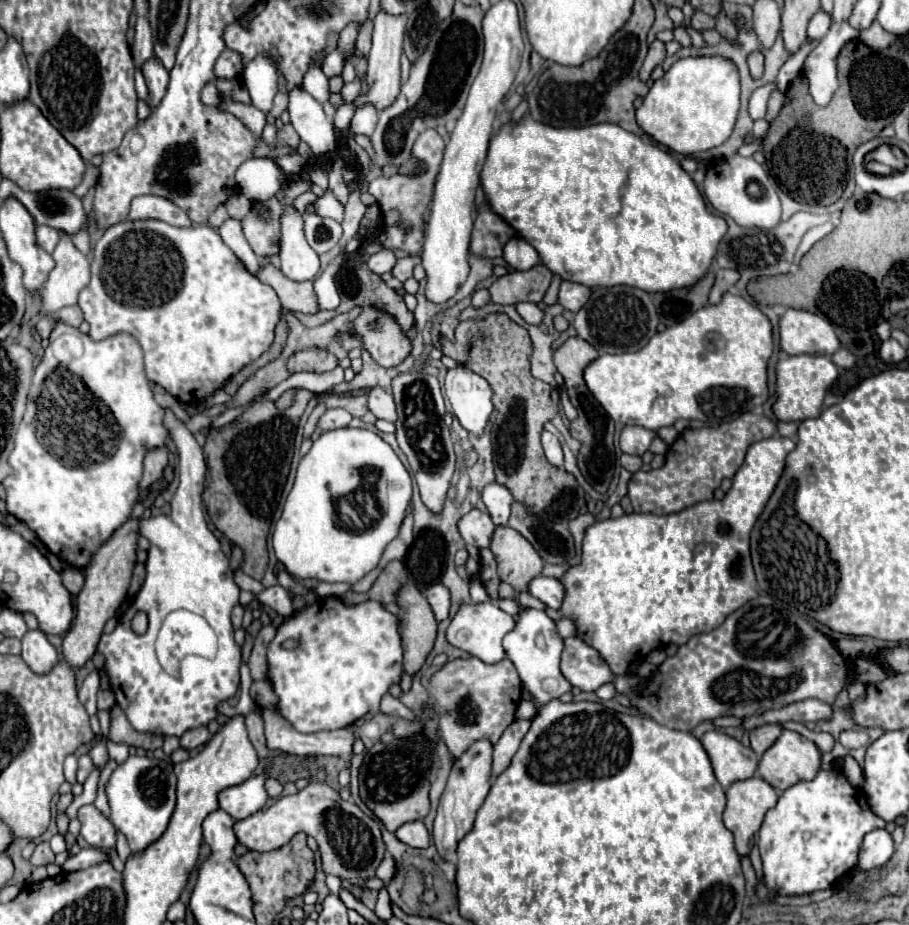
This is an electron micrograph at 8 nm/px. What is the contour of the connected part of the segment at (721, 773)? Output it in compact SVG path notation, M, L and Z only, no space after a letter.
M715 730L707 732L701 738L701 744L705 746L705 750L711 758L715 776L725 790L733 782L747 780L747 778L755 776L755 770L759 766L759 758L749 746L743 746L735 738L729 738L729 736L715 732Z

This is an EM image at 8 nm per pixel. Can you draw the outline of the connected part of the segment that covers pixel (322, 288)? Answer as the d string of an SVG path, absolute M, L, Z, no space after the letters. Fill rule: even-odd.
M335 266L327 268L315 282L315 292L321 304L321 310L335 310L341 304L339 292L337 292L337 284L335 284Z

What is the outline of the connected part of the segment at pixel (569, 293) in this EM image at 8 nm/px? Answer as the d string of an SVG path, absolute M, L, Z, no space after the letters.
M561 282L561 288L559 288L559 304L565 308L565 310L571 310L571 312L579 312L585 302L589 300L589 294L591 290L583 284L575 284L575 282Z

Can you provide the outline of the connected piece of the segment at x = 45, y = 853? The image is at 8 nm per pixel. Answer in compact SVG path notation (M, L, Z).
M41 842L37 844L31 860L29 860L33 866L47 866L47 864L53 864L55 862L55 854L53 850L49 848L49 842Z

